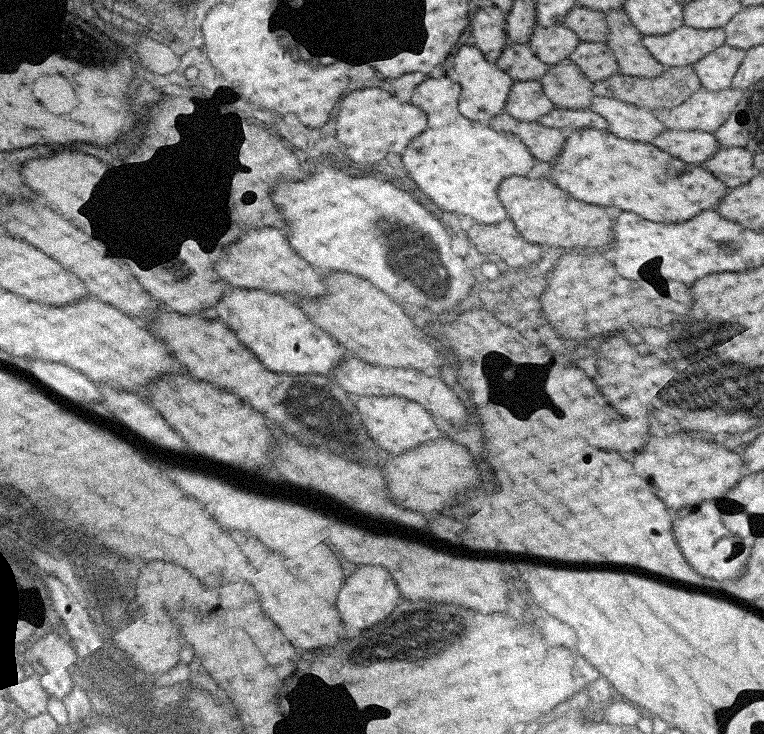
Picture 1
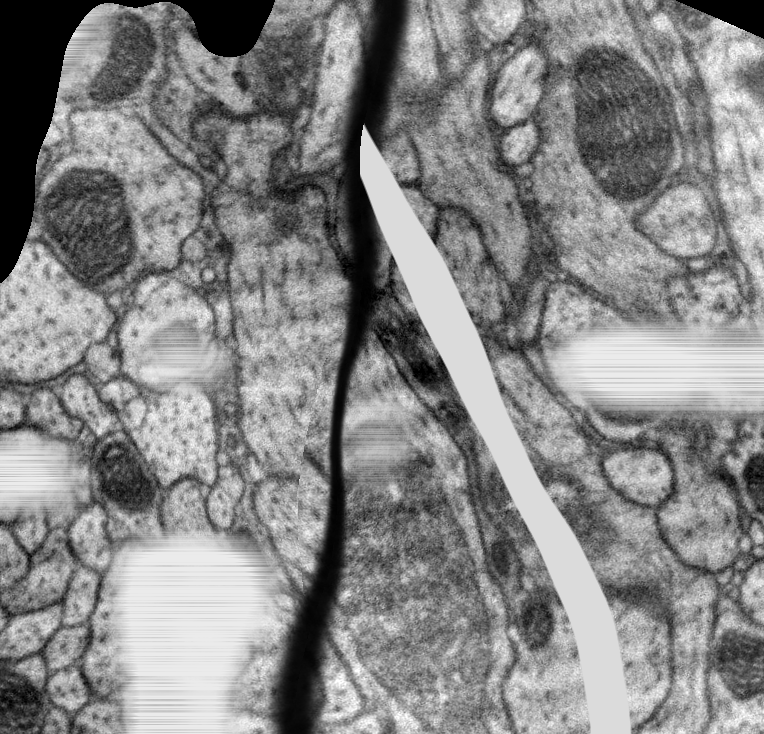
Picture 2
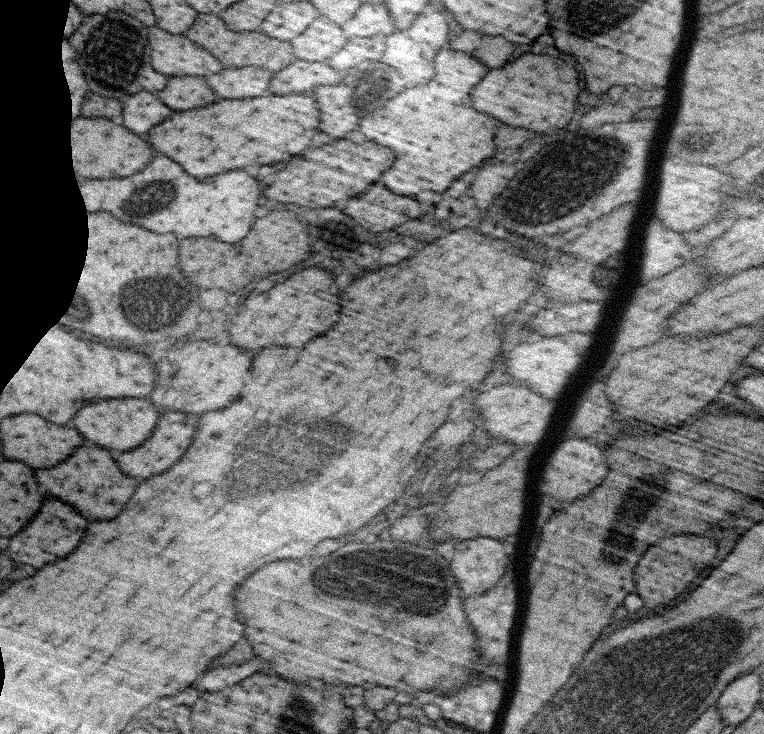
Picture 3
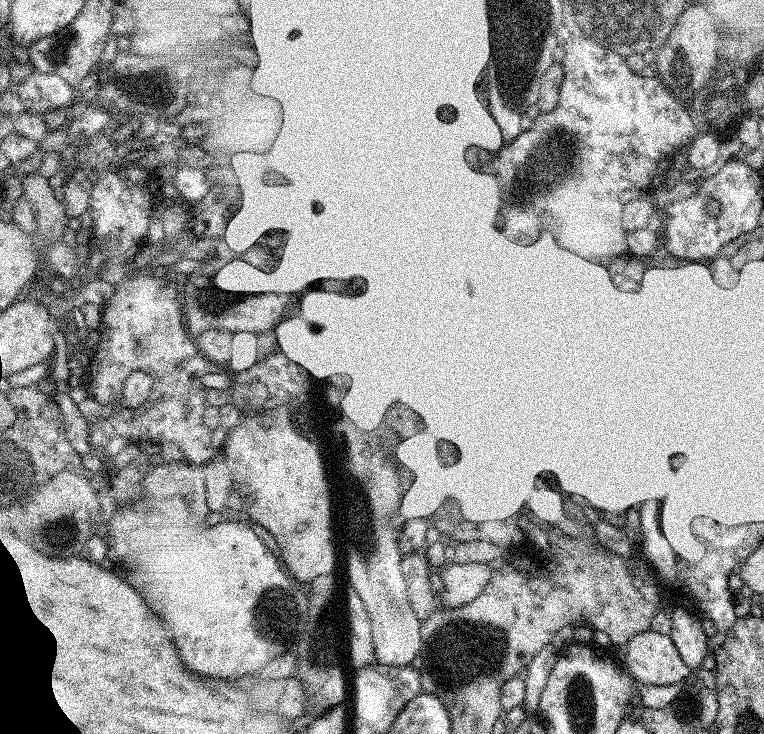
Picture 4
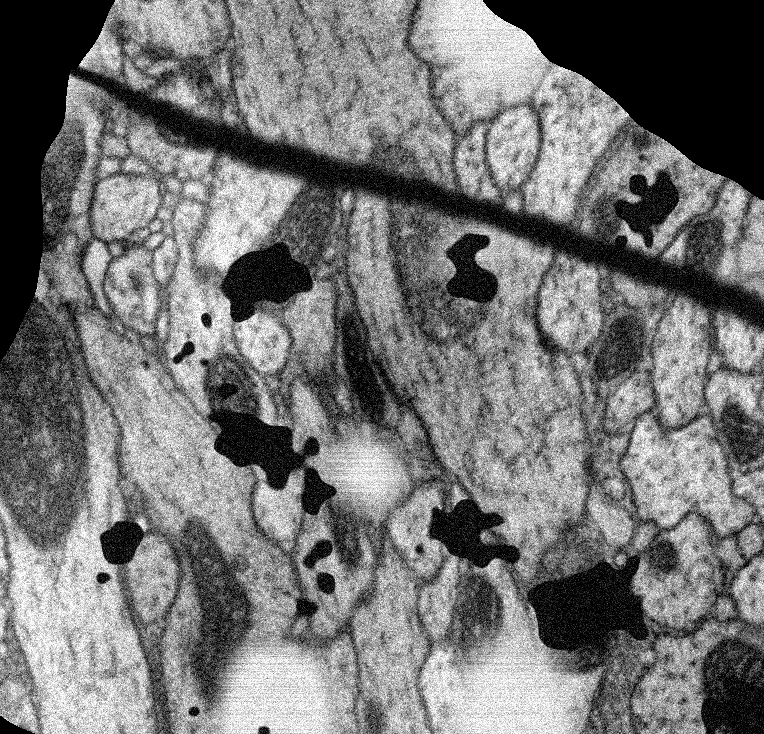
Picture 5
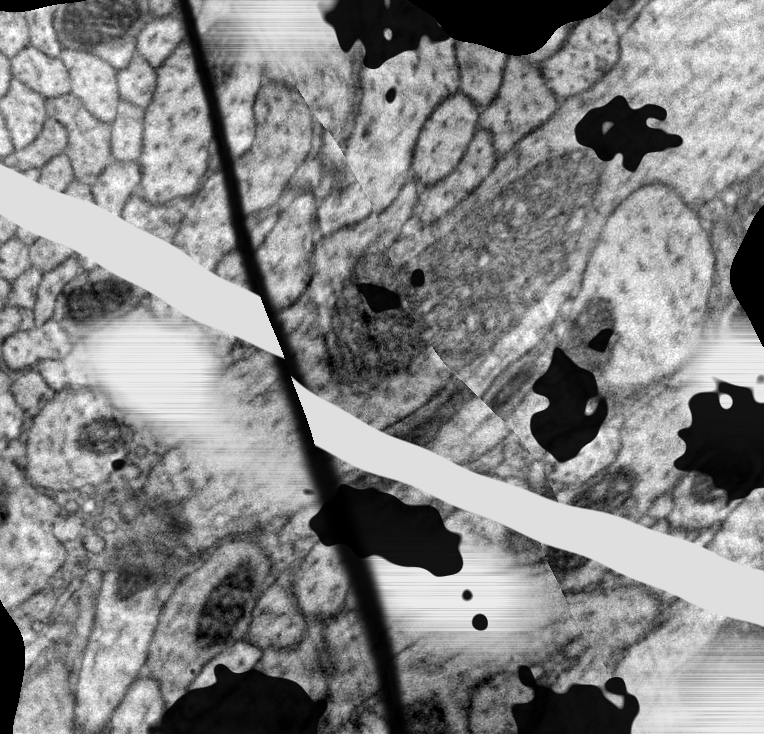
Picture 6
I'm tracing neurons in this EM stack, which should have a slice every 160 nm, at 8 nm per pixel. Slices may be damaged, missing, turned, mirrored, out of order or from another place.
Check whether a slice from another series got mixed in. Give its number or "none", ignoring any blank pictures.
4

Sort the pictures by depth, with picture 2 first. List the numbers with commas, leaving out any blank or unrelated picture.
2, 6, 5, 3, 1

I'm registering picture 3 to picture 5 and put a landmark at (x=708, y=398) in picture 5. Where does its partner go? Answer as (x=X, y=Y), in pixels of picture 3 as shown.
(x=341, y=131)

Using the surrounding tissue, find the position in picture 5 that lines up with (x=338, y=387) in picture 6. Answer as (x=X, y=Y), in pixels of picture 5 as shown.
(x=454, y=398)

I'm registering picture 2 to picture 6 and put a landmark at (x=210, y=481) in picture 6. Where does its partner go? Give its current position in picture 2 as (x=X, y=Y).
(x=292, y=341)

